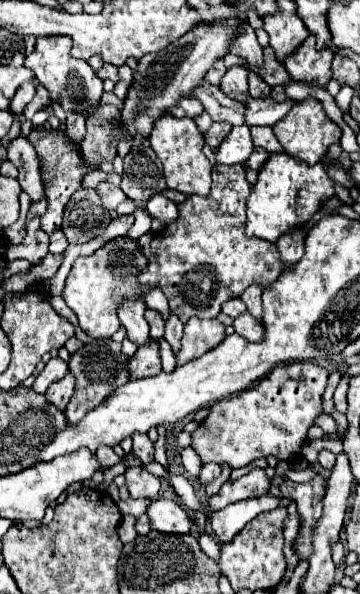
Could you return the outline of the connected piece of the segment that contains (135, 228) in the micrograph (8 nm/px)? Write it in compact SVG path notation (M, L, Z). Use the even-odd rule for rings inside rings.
M140 208L136 209L134 217L134 224L126 233L125 237L138 240L142 235L150 231L153 217L149 216Z

